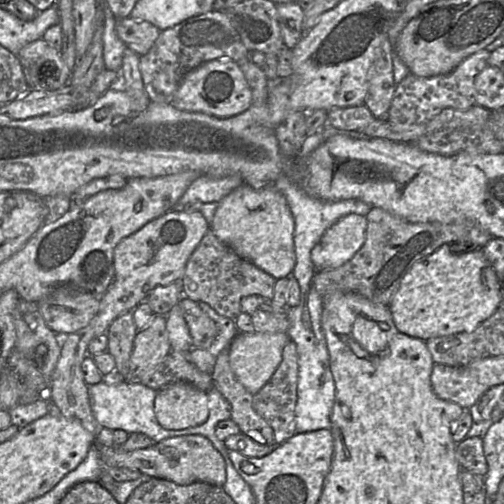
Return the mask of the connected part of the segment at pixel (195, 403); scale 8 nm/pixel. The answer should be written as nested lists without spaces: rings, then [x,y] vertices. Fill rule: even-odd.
[[[176,382],[156,393],[154,413],[166,430],[182,430],[203,424],[209,416],[208,392],[190,383]]]

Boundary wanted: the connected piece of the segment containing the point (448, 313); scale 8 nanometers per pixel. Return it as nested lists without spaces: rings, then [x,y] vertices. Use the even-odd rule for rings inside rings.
[[[444,244],[411,267],[389,308],[401,333],[427,341],[474,330],[495,313],[502,301],[496,272],[482,249],[454,253],[449,244]]]

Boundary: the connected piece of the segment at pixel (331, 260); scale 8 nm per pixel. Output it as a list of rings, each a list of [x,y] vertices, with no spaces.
[[[348,214],[329,227],[311,252],[317,271],[334,269],[349,261],[366,240],[367,218]]]

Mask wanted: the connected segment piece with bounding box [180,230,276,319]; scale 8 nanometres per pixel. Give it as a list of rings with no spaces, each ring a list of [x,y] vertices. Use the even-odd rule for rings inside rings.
[[[209,230],[189,257],[181,278],[183,296],[196,302],[205,302],[218,314],[235,319],[240,313],[241,299],[259,295],[272,300],[276,279],[241,258]]]

